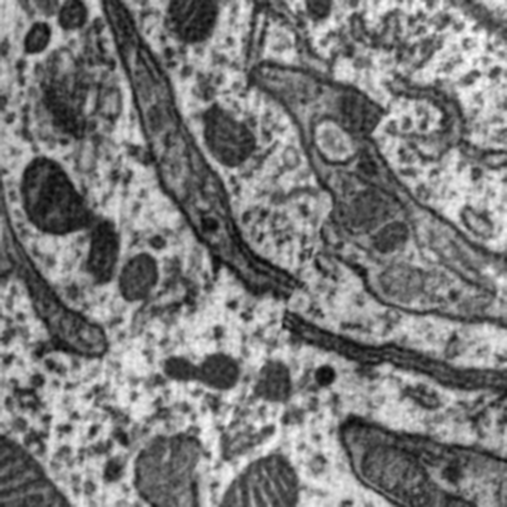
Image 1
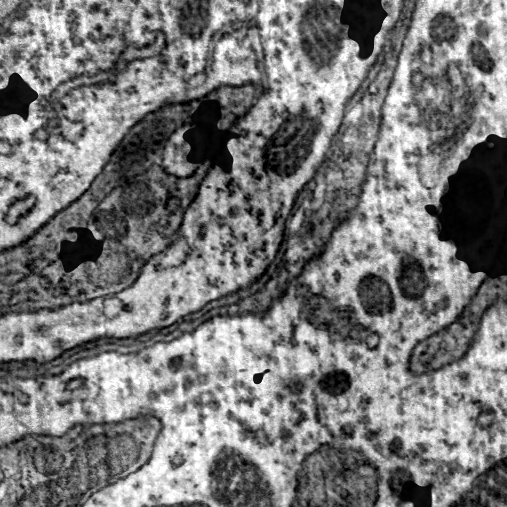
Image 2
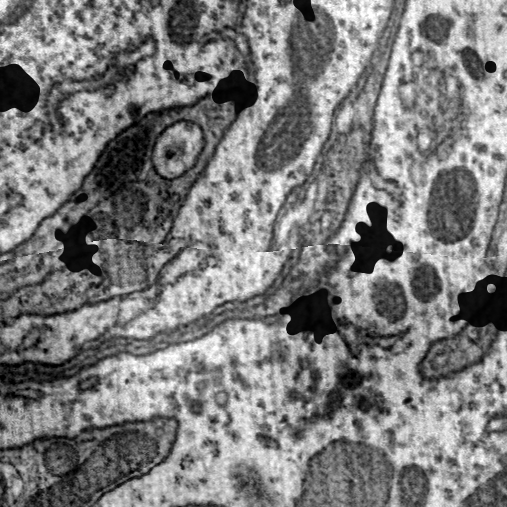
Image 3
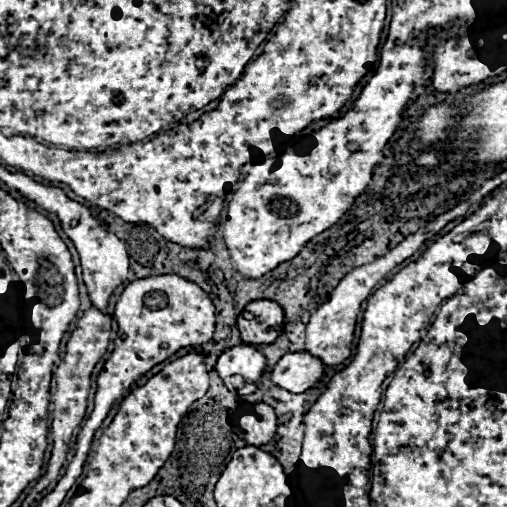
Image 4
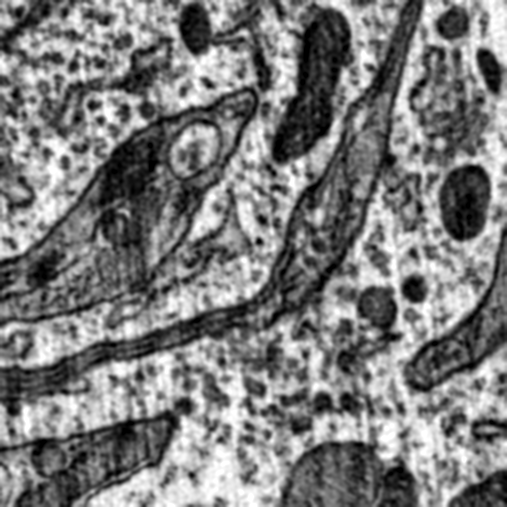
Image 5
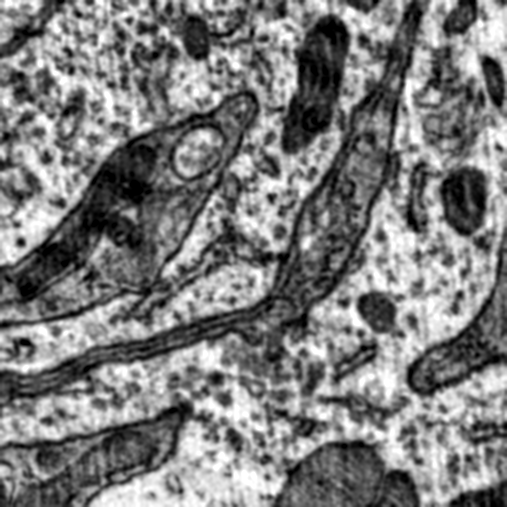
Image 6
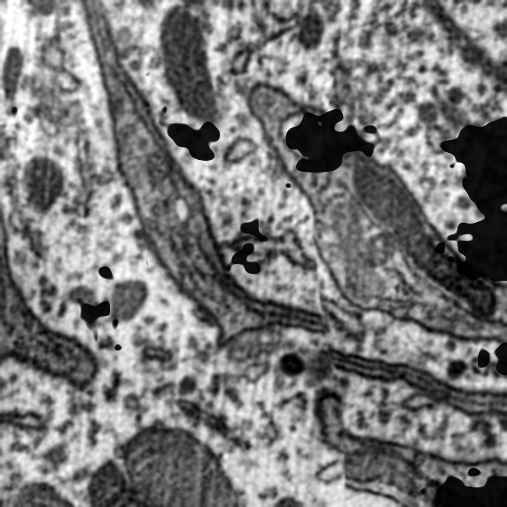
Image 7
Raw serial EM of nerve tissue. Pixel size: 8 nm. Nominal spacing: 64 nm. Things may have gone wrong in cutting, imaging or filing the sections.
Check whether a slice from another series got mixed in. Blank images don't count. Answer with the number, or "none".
4

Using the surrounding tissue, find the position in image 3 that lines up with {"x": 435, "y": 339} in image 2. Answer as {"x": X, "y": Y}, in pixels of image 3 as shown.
{"x": 447, "y": 338}

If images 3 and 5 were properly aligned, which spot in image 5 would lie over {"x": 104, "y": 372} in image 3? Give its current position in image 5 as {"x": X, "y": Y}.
{"x": 92, "y": 373}

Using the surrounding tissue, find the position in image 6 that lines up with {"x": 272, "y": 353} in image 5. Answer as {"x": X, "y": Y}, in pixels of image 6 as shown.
{"x": 272, "y": 353}

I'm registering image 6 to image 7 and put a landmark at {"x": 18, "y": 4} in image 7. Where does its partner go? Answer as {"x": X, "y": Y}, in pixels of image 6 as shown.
{"x": 489, "y": 18}

